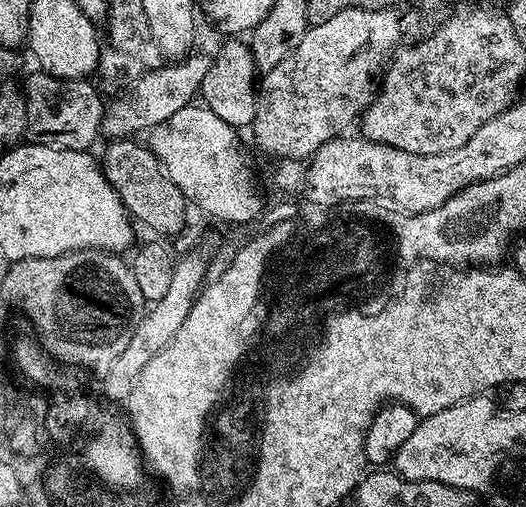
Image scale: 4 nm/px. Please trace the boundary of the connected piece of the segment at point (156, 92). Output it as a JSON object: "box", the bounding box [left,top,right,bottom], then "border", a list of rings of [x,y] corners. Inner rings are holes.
{"box":[101,53,213,140],"border":[[[208,53],[187,55],[177,62],[164,64],[160,69],[144,76],[125,89],[126,96],[107,105],[102,117],[101,135],[110,140],[124,140],[135,137],[138,132],[148,132],[173,113],[191,105],[201,91],[204,78],[213,66],[213,57]],[[194,97],[194,98],[193,98]]]}

